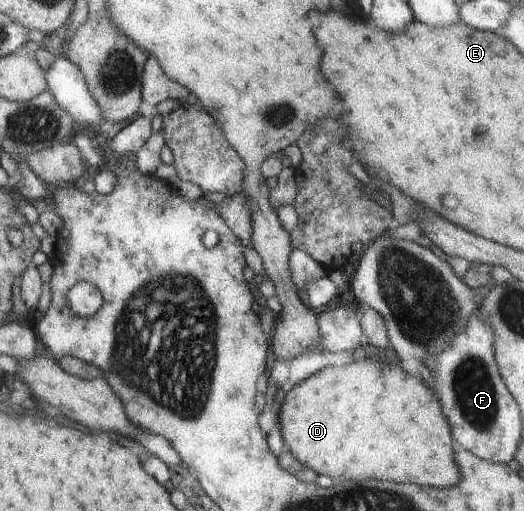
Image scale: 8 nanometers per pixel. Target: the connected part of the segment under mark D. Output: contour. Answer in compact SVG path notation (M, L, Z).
M354 360L350 364L341 366L325 366L306 378L299 378L299 384L284 386L284 396L276 414L276 423L282 439L282 446L288 450L300 464L306 468L310 466L312 472L324 474L334 480L348 480L348 478L378 478L378 480L392 480L392 482L414 482L420 486L454 486L460 480L458 466L454 464L454 445L450 438L450 426L446 424L446 418L440 412L440 406L436 402L436 394L418 378L410 376L408 372L401 370L399 366L392 368L375 367L376 360Z

